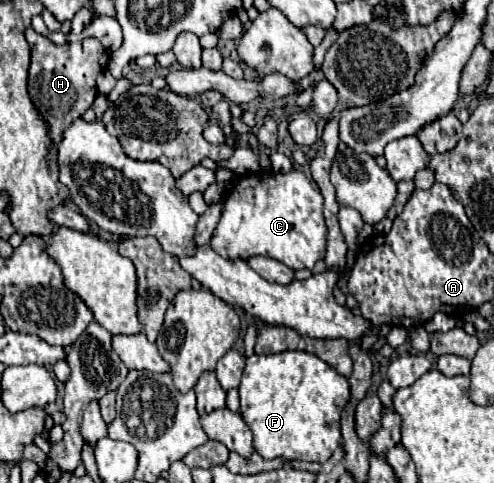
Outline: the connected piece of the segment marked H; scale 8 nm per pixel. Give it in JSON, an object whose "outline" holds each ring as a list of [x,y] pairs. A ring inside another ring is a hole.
{"outline":[[[28,27],[24,35],[32,49],[32,59],[28,69],[28,93],[32,103],[48,123],[48,133],[52,143],[58,145],[62,141],[64,129],[72,125],[76,117],[82,117],[86,109],[90,109],[96,97],[96,77],[108,65],[108,51],[94,37],[84,39],[82,42],[69,43],[64,47],[52,43],[48,37],[38,35],[32,27]]]}

